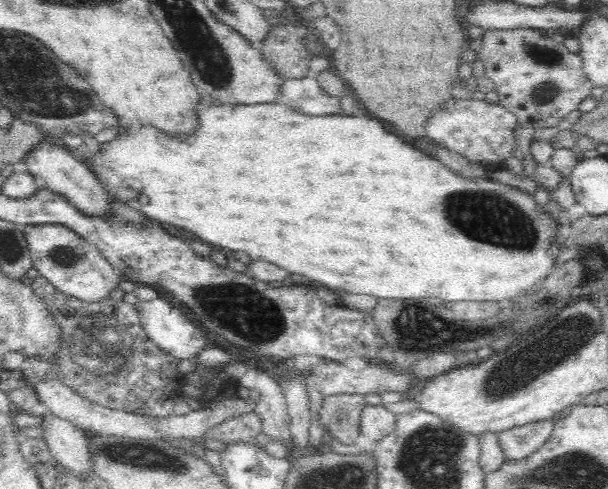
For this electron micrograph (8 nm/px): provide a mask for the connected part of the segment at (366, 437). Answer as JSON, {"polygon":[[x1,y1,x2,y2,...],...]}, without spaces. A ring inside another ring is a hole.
{"polygon":[[366,405,360,414,360,434,355,446,364,449,366,453,372,452,376,444,388,436,395,427,397,417,381,405]]}

